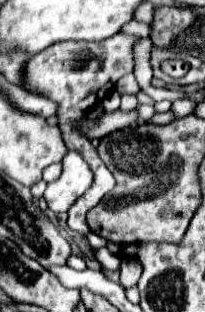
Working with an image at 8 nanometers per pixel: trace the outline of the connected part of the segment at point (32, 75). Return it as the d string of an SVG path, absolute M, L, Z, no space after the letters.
M114 34L114 36L106 38L106 42L58 42L56 46L50 46L50 48L42 50L40 54L32 56L24 64L24 70L22 70L22 76L24 76L22 86L28 92L44 96L58 104L56 116L58 116L58 128L62 132L64 144L70 150L76 150L86 160L86 164L90 166L90 170L94 174L92 186L68 210L68 226L82 236L90 234L90 228L86 226L86 212L92 206L96 206L108 190L114 188L114 176L100 162L96 148L80 132L78 124L86 118L86 112L90 108L98 106L104 98L108 98L108 94L114 90L114 84L118 82L120 76L132 72L132 68L134 68L132 44L136 40L138 38L132 38L126 34Z

